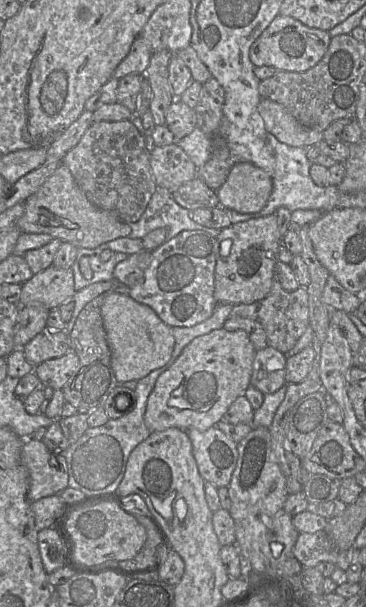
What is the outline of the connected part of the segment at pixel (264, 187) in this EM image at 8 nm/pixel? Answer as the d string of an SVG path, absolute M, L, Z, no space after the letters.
M250 162L236 163L225 183L217 190L220 207L242 214L258 213L273 190L269 173Z

